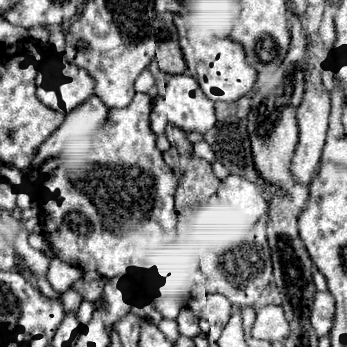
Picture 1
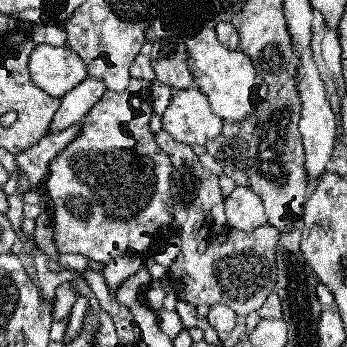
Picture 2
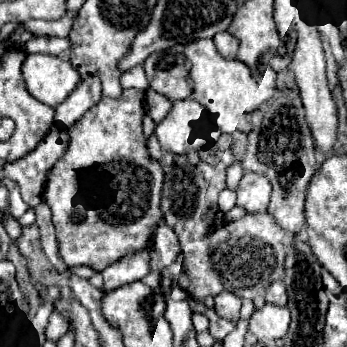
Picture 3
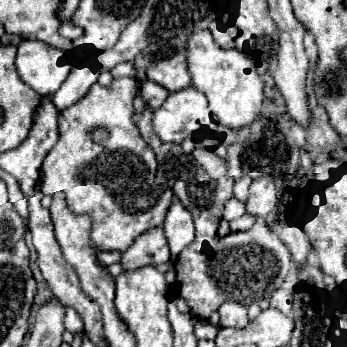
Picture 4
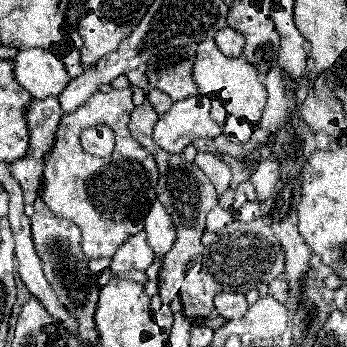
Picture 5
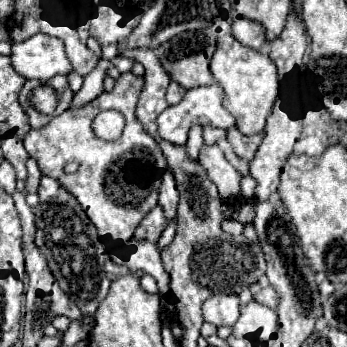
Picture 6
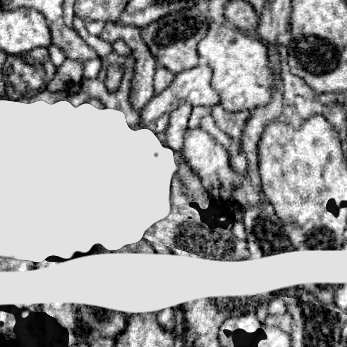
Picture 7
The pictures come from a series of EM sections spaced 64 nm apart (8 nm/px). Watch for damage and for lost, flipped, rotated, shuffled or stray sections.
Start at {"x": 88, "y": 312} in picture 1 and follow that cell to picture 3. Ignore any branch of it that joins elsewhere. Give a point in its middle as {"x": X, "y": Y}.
{"x": 66, "y": 346}

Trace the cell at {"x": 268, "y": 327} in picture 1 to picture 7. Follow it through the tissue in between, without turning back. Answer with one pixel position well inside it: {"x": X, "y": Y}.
{"x": 274, "y": 345}

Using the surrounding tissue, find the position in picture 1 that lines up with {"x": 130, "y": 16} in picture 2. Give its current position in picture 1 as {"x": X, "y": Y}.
{"x": 133, "y": 30}

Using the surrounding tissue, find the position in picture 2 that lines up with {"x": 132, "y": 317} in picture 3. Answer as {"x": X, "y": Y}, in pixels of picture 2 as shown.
{"x": 137, "y": 306}

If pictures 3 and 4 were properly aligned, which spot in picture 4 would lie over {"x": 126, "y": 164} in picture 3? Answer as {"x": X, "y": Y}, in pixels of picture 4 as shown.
{"x": 121, "y": 154}

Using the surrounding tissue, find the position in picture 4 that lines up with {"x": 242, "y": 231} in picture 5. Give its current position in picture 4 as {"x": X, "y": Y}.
{"x": 244, "y": 240}

